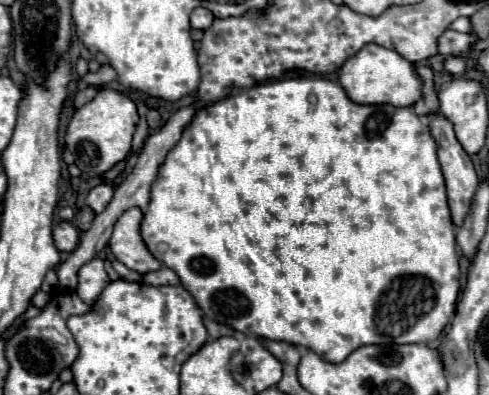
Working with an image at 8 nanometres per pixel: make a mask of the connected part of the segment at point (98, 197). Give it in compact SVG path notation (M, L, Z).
M98 185L94 187L88 195L86 195L86 205L94 211L94 213L102 213L106 209L106 205L110 203L114 195L114 189L110 185Z

